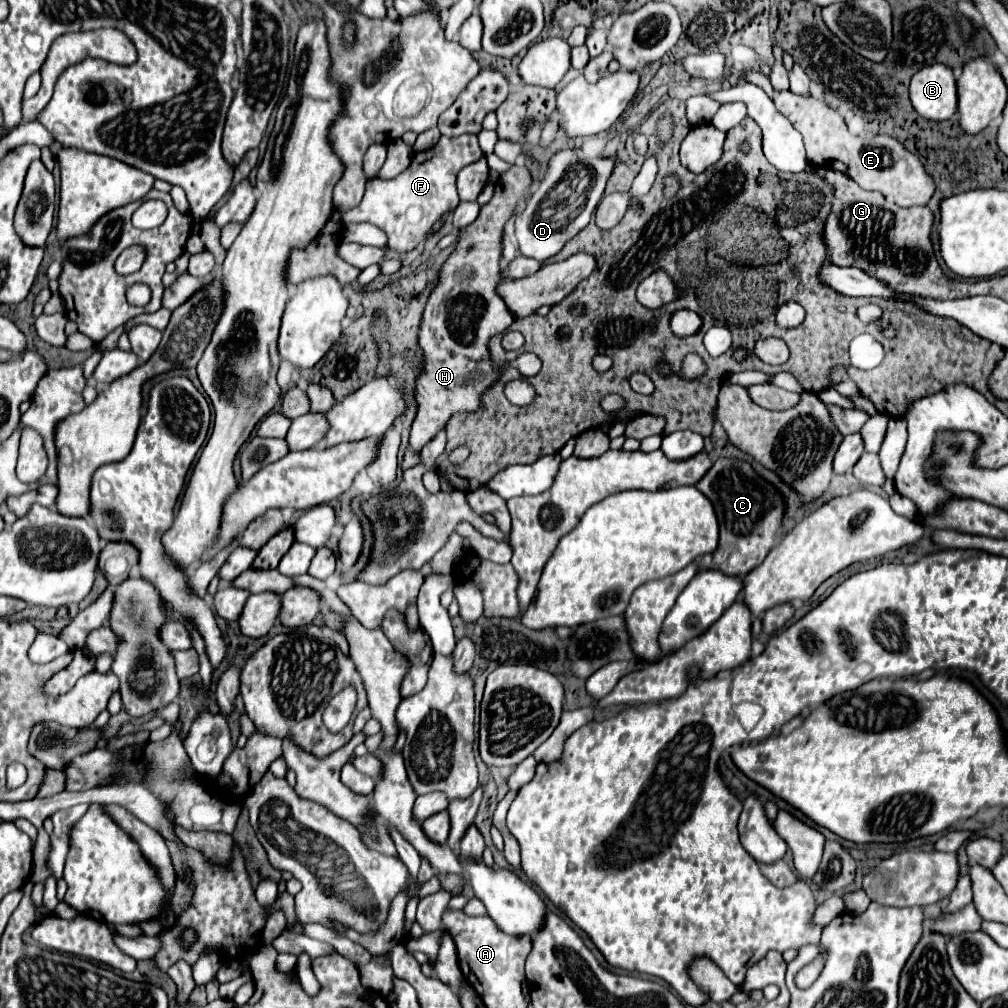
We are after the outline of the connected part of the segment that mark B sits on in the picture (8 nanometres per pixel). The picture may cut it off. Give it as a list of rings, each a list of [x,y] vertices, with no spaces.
[[[934,63],[920,69],[910,83],[910,99],[924,119],[944,121],[956,113],[956,79],[948,65]]]

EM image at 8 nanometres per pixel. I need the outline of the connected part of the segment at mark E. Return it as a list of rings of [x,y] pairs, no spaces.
[[[746,71],[738,85],[740,83],[752,83],[752,85],[758,85],[762,91],[766,91],[770,95],[770,99],[774,97],[774,105],[776,109],[788,117],[794,125],[796,131],[802,133],[804,137],[804,145],[806,145],[806,155],[808,155],[808,161],[818,165],[818,167],[828,167],[828,169],[836,169],[836,171],[842,171],[842,173],[848,173],[848,177],[852,177],[860,187],[868,189],[868,191],[880,191],[882,195],[886,195],[888,199],[894,199],[896,205],[900,207],[912,207],[912,205],[926,205],[928,199],[934,195],[936,191],[936,185],[934,185],[934,179],[928,177],[928,171],[924,171],[924,165],[922,161],[918,159],[918,155],[914,155],[912,151],[908,151],[898,139],[892,139],[890,135],[874,135],[874,137],[856,137],[848,131],[842,115],[838,115],[832,107],[828,107],[824,101],[820,99],[806,99],[806,97],[800,97],[800,95],[794,95],[790,91],[780,91],[776,93],[776,89],[772,87],[770,83],[770,77],[760,73],[760,71]]]

